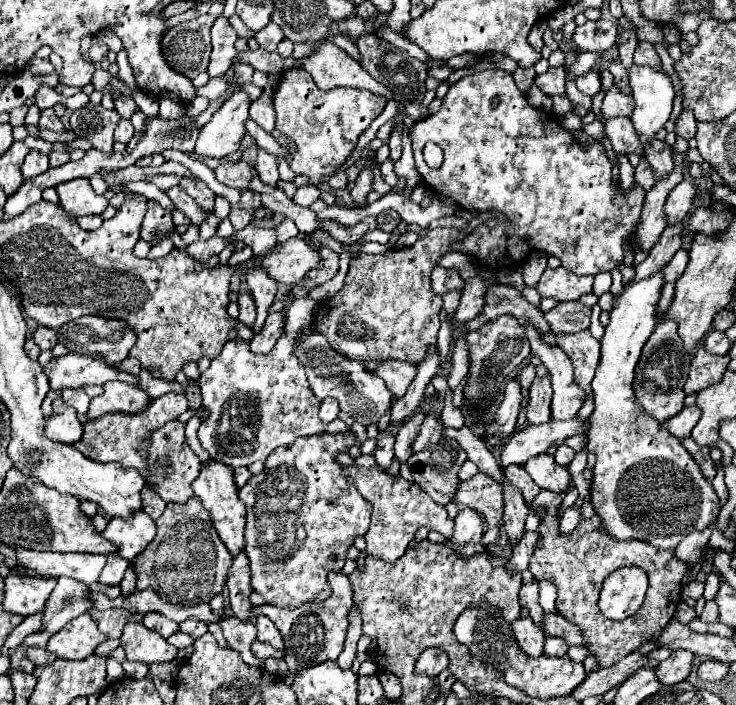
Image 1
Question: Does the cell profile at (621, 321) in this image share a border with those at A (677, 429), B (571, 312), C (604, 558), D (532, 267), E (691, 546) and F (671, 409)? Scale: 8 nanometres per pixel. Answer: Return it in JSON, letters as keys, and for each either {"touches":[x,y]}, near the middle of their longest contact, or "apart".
{"A":{"touches":[669,431]},"B":"apart","C":{"touches":[629,539]},"D":"apart","E":{"touches":[692,531]},"F":{"touches":[634,376]}}

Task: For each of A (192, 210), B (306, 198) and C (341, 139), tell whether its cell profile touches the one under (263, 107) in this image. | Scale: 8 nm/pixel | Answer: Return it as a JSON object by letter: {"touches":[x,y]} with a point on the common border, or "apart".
{"A":"apart","B":"apart","C":{"touches":[275,113]}}

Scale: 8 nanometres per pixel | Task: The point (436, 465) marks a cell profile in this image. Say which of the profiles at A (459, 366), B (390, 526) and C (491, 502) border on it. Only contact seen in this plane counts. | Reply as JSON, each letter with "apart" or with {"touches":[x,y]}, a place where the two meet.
{"A":"apart","B":{"touches":[429,495]},"C":{"touches":[455,491]}}

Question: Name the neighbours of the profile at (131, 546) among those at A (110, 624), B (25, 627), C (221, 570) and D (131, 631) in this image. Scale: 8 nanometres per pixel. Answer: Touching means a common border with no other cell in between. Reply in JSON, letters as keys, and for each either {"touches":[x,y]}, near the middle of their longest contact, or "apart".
{"A":"apart","B":"apart","C":{"touches":[148,542]},"D":"apart"}

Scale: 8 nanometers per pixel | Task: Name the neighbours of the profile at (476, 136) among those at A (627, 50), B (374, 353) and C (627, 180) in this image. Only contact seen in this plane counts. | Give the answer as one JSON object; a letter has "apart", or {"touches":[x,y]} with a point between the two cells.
{"A":"apart","B":{"touches":[455,241]},"C":{"touches":[625,188]}}

